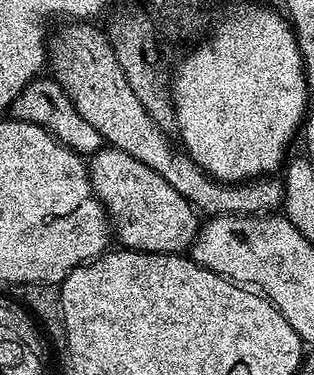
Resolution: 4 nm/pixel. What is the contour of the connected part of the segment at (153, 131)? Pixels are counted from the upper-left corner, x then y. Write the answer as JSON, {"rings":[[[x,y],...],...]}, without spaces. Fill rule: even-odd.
{"rings":[[[68,21],[57,26],[60,28],[50,35],[47,62],[51,78],[62,85],[66,97],[74,101],[74,109],[78,109],[87,123],[98,129],[105,144],[122,149],[122,153],[142,161],[142,165],[150,165],[158,177],[174,185],[174,189],[178,189],[178,193],[182,193],[182,197],[186,197],[186,201],[205,216],[279,212],[284,202],[284,184],[279,178],[266,177],[246,184],[219,183],[207,175],[187,151],[179,146],[172,147],[173,140],[154,125],[150,113],[142,109],[142,101],[134,97],[134,89],[130,89],[126,81],[122,65],[118,65],[118,57],[114,57],[112,43],[107,34],[96,26],[92,21]]]}

